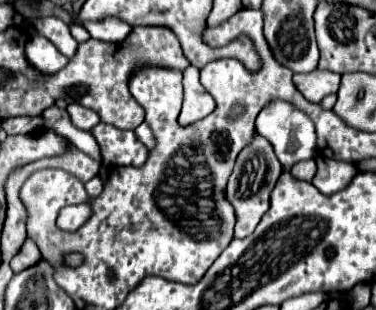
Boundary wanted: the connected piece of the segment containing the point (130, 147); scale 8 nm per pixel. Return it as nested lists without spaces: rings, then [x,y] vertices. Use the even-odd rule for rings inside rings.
[[[98,123],[90,131],[94,139],[100,145],[102,163],[112,165],[130,165],[130,167],[142,167],[148,159],[146,145],[136,137],[134,131],[122,131],[112,125]]]

